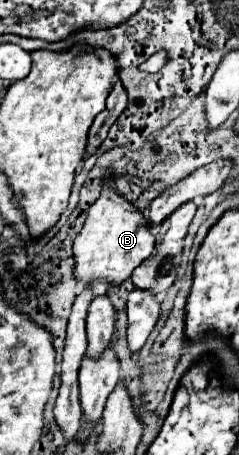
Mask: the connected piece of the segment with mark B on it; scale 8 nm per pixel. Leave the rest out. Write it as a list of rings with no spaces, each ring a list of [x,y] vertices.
[[[112,173],[104,175],[102,193],[88,209],[86,223],[74,239],[74,275],[84,281],[84,285],[90,285],[98,279],[106,279],[108,283],[122,283],[132,275],[140,261],[152,255],[154,245],[154,227],[148,223],[146,215],[132,201],[116,191],[116,177]]]

